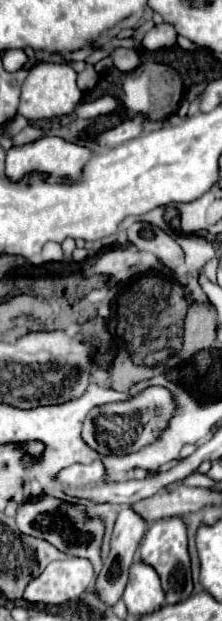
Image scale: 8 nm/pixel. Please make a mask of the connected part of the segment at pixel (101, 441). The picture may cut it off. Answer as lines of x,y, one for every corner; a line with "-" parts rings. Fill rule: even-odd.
147,387
139,391
137,395
119,401
119,403
107,403
93,407
83,423
83,441
97,451
99,455
107,453
131,453
147,447
151,439
159,439
159,431
167,427
171,421
171,415
175,415
175,397
165,387

